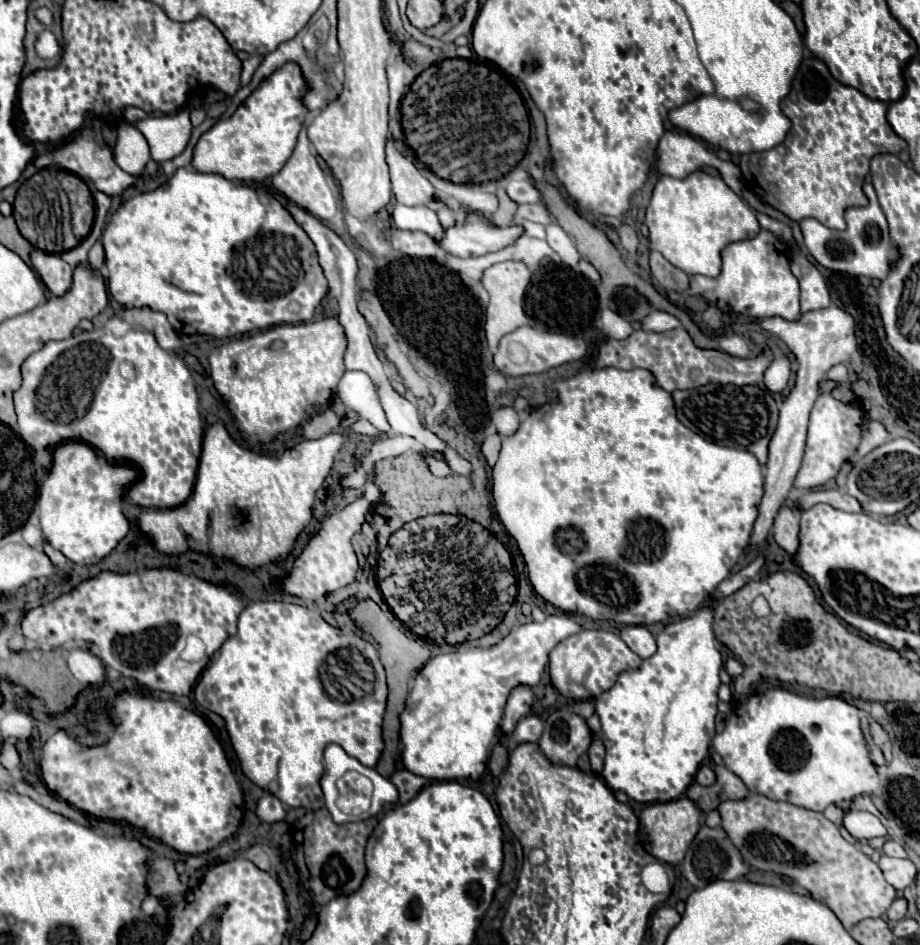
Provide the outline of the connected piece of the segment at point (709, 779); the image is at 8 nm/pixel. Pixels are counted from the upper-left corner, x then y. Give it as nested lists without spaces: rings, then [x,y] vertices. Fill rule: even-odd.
[[[702,766],[696,774],[696,782],[700,786],[712,786],[712,782],[716,782],[716,772],[712,770],[712,766]]]

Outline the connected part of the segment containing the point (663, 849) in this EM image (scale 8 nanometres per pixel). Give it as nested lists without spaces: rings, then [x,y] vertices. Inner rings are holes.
[[[682,796],[672,802],[648,804],[640,814],[640,826],[642,826],[644,834],[648,836],[646,850],[652,852],[652,856],[662,862],[678,864],[680,860],[684,860],[684,854],[686,854],[690,842],[694,840],[694,836],[698,834],[702,820],[704,820],[704,814],[700,814],[700,808],[688,796]]]

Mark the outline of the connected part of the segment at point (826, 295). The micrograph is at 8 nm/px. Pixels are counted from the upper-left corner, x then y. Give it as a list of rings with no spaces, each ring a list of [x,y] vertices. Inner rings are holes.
[[[794,254],[790,260],[790,270],[800,282],[800,310],[820,310],[831,304],[830,292],[820,270],[802,254]]]

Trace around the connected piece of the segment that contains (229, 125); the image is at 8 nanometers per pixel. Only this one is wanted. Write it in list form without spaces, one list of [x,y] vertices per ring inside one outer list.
[[[288,60],[268,78],[264,78],[228,120],[216,122],[208,132],[200,136],[194,148],[192,166],[198,172],[220,174],[228,180],[264,182],[266,178],[278,174],[296,146],[302,120],[310,112],[304,104],[308,90],[310,84],[300,64]]]

